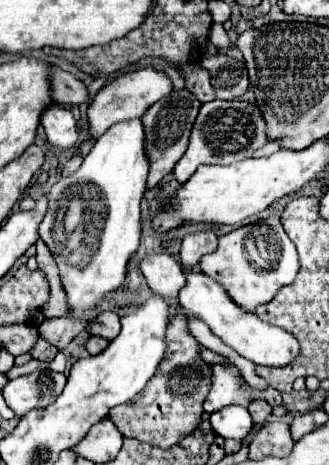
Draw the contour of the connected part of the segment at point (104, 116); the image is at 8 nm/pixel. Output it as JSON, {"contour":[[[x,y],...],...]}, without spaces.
{"contour":[[[153,67],[147,69],[139,69],[135,73],[127,73],[119,79],[115,79],[111,85],[103,87],[95,99],[89,103],[87,109],[87,123],[89,123],[89,139],[99,139],[111,125],[119,123],[119,121],[127,121],[127,119],[141,119],[145,115],[145,111],[159,101],[161,97],[169,95],[173,89],[171,79],[163,73],[163,71],[155,71]]]}

